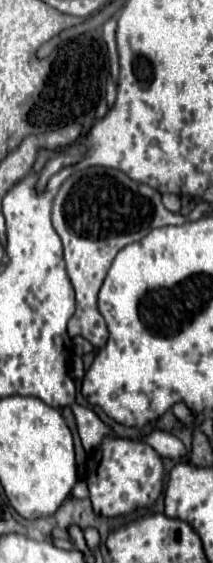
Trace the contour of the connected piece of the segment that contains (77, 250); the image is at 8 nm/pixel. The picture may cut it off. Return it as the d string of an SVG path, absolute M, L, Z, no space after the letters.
M88 166L72 172L58 188L52 204L52 226L62 240L66 272L76 292L76 312L70 318L68 334L82 336L96 348L104 348L108 326L98 310L98 292L112 260L124 246L140 242L154 228L184 222L184 216L172 214L162 206L158 190L134 182L120 170Z

